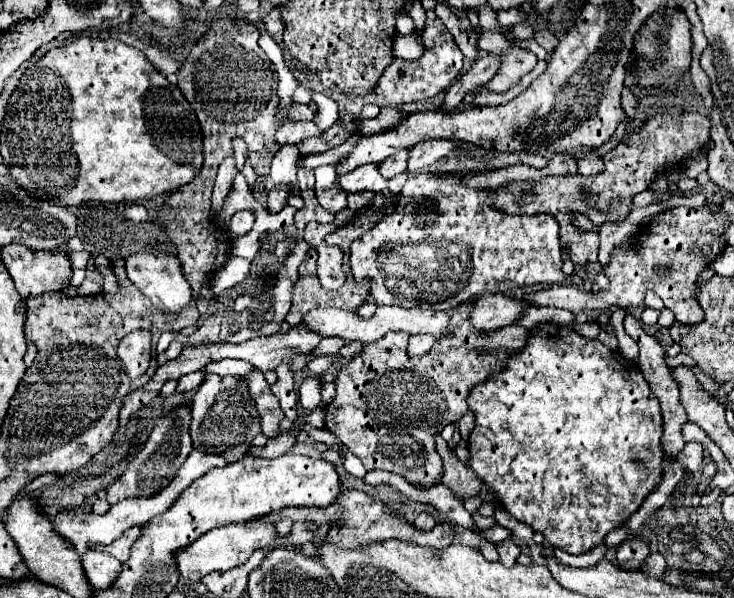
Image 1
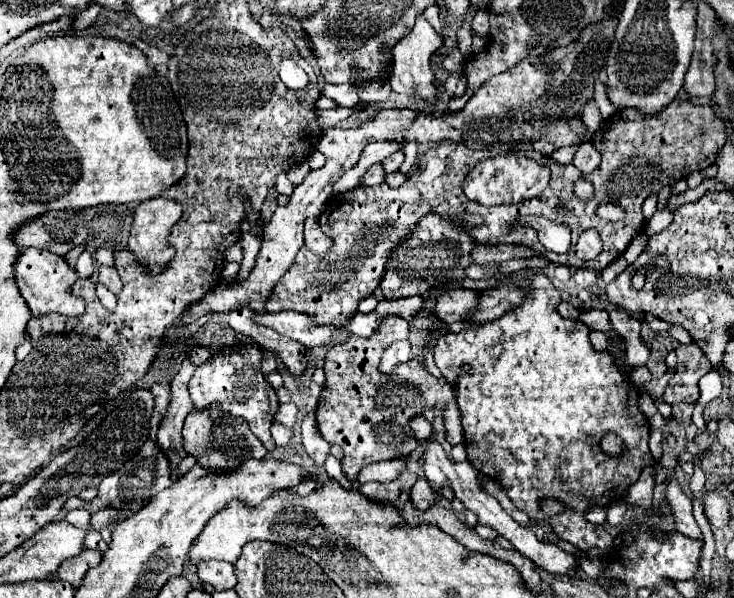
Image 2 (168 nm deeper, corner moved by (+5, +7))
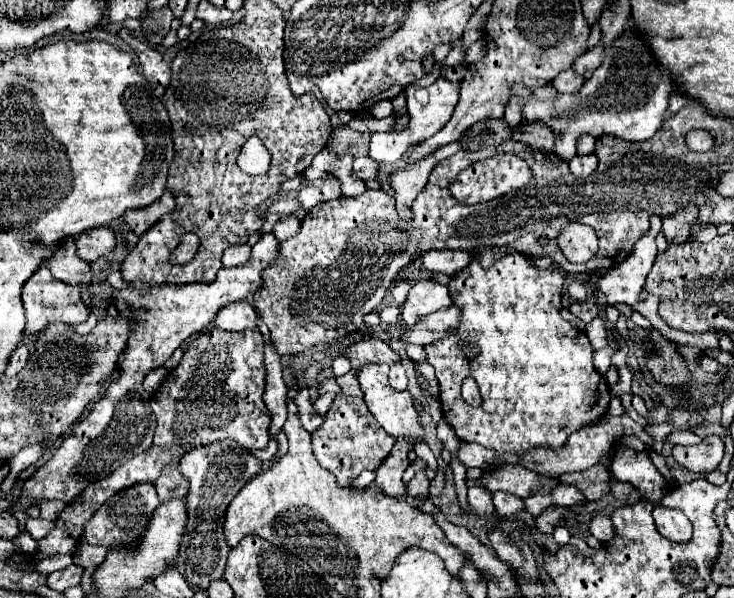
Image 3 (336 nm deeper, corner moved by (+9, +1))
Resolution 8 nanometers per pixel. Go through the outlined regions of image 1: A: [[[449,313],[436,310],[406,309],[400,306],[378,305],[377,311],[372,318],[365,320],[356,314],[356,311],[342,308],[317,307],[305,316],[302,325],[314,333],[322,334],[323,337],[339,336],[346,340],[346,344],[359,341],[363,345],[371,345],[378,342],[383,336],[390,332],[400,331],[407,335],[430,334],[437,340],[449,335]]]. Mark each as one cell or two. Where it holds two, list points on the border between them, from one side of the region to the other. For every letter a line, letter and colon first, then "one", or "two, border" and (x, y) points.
A: one

